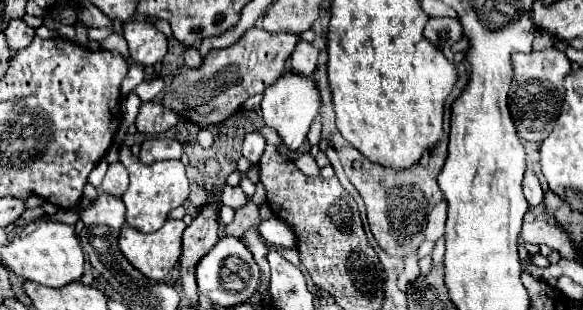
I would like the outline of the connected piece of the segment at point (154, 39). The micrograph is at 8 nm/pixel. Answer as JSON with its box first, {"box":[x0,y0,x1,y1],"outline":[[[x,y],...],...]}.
{"box":[123,22,167,66],"outline":[[[125,22],[123,36],[133,62],[141,66],[155,66],[163,62],[167,54],[167,38],[149,22]]]}

